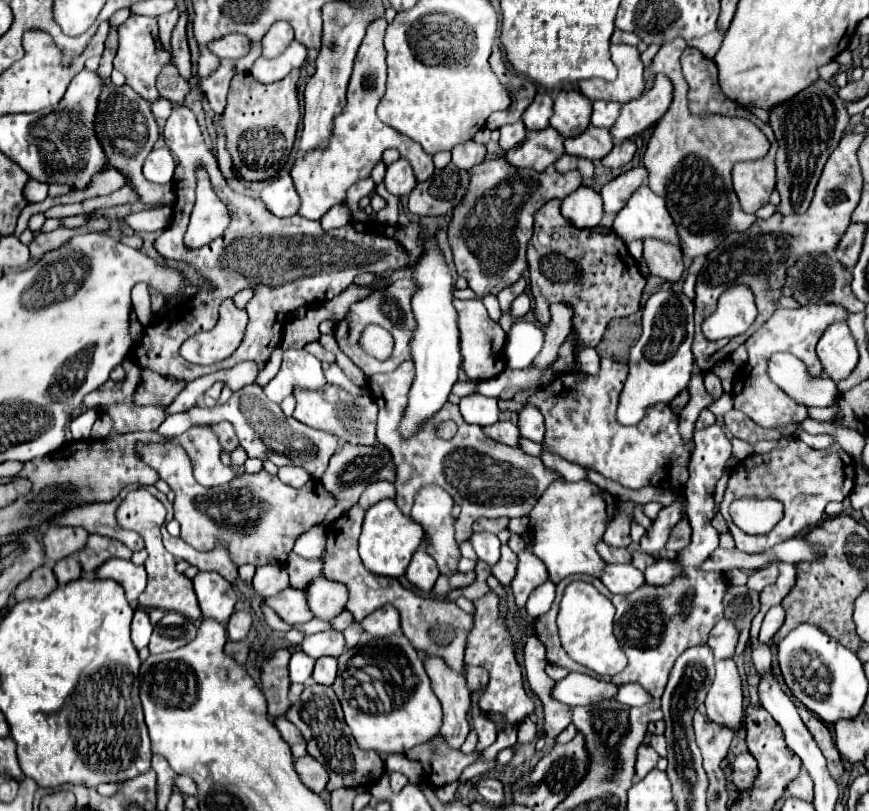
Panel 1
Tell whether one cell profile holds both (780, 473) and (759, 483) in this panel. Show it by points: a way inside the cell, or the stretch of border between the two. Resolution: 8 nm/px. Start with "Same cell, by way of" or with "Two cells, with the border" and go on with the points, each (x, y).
Same cell, by way of (762, 470)

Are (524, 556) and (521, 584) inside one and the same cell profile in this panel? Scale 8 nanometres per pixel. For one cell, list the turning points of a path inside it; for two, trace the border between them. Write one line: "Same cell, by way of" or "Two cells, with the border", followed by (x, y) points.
Same cell, by way of (526, 570)

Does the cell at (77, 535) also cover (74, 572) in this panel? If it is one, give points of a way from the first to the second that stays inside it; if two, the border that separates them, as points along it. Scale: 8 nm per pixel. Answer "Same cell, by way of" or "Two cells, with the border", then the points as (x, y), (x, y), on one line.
Two cells, with the border (52, 567), (53, 564), (56, 564), (58, 561), (60, 561), (60, 559), (64, 559), (64, 557), (75, 556)

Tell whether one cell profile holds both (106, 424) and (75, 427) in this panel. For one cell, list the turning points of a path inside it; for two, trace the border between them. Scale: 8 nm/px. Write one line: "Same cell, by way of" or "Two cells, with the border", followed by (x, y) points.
Two cells, with the border (90, 438), (92, 427), (94, 426), (96, 419), (98, 419), (100, 413)

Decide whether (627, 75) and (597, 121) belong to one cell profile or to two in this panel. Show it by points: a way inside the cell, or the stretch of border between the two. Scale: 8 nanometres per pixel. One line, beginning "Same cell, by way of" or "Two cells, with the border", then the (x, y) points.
Two cells, with the border (593, 102), (597, 100), (604, 100), (613, 101), (621, 104)

